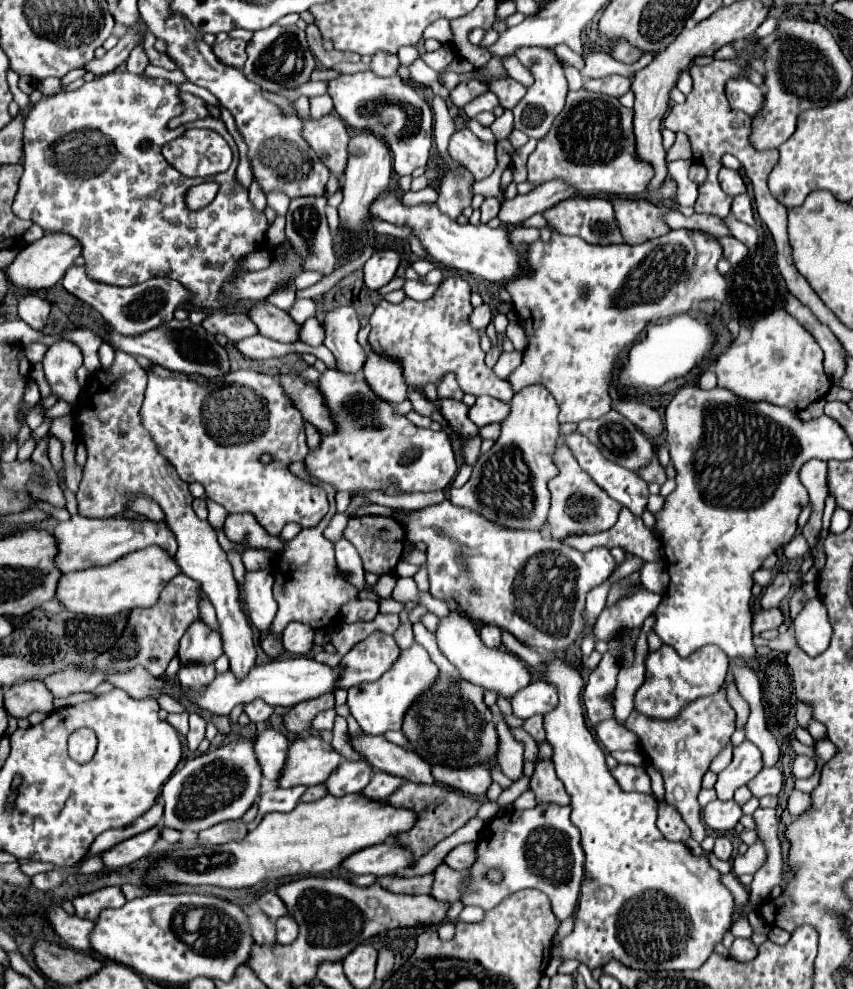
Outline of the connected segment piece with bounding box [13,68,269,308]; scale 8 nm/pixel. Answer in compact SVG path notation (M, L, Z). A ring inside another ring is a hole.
M123 68L109 72L109 76L97 76L75 92L59 92L55 96L41 98L25 120L25 172L13 202L13 214L43 226L47 232L67 232L75 236L83 246L85 268L93 280L115 286L133 286L155 276L169 276L181 282L185 288L197 292L191 300L193 306L235 306L237 302L219 300L219 288L227 278L239 272L237 260L253 252L263 242L269 226L265 214L255 212L249 204L247 190L235 182L239 152L223 120L205 116L193 124L169 130L167 122L179 112L181 100L175 84L161 78L131 74ZM191 126L215 130L233 150L233 164L229 170L215 176L215 182L221 184L215 200L201 210L189 210L185 202L189 188L201 184L201 178L187 178L179 174L161 154L161 146L165 146L165 142L181 136ZM143 142L149 144L147 150L141 148Z

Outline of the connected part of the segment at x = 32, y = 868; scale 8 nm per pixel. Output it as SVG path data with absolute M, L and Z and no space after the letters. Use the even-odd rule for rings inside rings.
M30 861L29 863L21 864L20 868L22 872L29 877L33 877L35 874L39 874L43 872L57 870L57 867L53 866L52 864L43 863L43 862L33 862L33 861Z

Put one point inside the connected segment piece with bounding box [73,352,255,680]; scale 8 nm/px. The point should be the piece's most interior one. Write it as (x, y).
(122, 459)

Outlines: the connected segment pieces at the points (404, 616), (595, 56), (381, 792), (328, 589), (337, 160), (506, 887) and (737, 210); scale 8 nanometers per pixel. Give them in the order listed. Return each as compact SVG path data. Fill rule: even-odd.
M407 602L407 604L405 604L405 610L403 610L399 615L402 622L401 626L399 626L399 628L397 628L397 632L393 634L393 636L395 636L395 642L399 644L399 648L401 648L401 650L409 648L409 646L415 642L415 640L413 640L412 623L408 618L409 612L414 606L415 604L412 602Z
M589 52L585 56L585 66L581 70L583 78L605 78L609 74L623 74L623 76L633 76L633 72L645 68L655 57L655 53L646 53L641 57L639 62L635 62L633 66L621 64L617 60L613 60L609 54L603 52Z
M375 772L373 780L365 786L363 794L373 800L385 800L389 794L393 794L405 780L399 776L389 776L387 772Z
M321 482L321 486L327 490L329 502L331 502L327 516L315 528L305 528L291 542L285 542L285 550L279 556L281 568L277 566L273 570L273 576L275 576L273 596L279 604L279 610L277 610L277 616L273 618L269 632L261 634L261 640L259 640L263 652L271 658L276 658L284 652L282 641L277 642L277 639L282 639L283 630L289 622L303 622L309 626L331 626L337 620L337 612L341 604L345 604L345 600L357 598L357 588L349 584L345 578L337 576L333 544L323 536L323 530L327 528L329 520L337 510L335 510L335 488L325 482Z
M333 114L321 120L307 120L303 124L303 136L305 140L309 140L313 150L323 156L325 166L335 176L341 176L347 164L347 142L349 142L345 124Z
M545 802L533 810L507 810L489 820L479 832L477 862L471 868L471 884L465 888L461 902L465 906L475 904L483 910L493 910L503 898L525 888L537 888L549 896L557 920L571 916L577 908L583 880L583 848L569 816L571 806ZM489 870L499 870L503 880L499 884L489 882Z
M739 194L733 198L733 204L731 204L731 214L749 224L749 226L755 226L755 218L753 218L753 206L751 206L751 198L747 194Z

